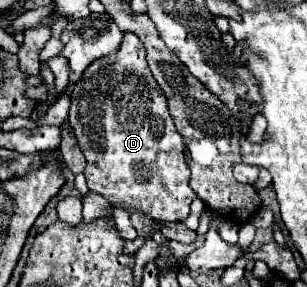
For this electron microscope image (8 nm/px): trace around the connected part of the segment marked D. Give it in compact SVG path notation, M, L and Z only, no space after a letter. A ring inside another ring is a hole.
M124 33L124 41L118 49L118 53L112 53L112 55L106 55L106 57L100 57L96 59L94 63L88 65L88 69L84 71L84 75L80 77L78 83L74 83L74 89L72 89L72 107L70 107L70 115L68 115L68 121L76 133L76 139L78 139L78 147L82 149L88 165L84 169L84 177L88 181L88 187L90 191L96 191L96 193L102 193L112 205L126 205L126 207L132 207L132 209L142 209L144 213L148 213L152 219L156 221L184 221L188 215L190 215L190 203L196 199L196 193L192 191L192 187L188 185L188 179L190 179L190 169L188 169L188 163L186 163L186 157L184 157L184 139L182 135L176 131L174 123L172 123L172 117L168 113L168 107L166 107L166 97L160 89L160 85L156 83L154 75L150 73L148 65L146 65L146 49L142 45L142 41L134 35L134 33Z

